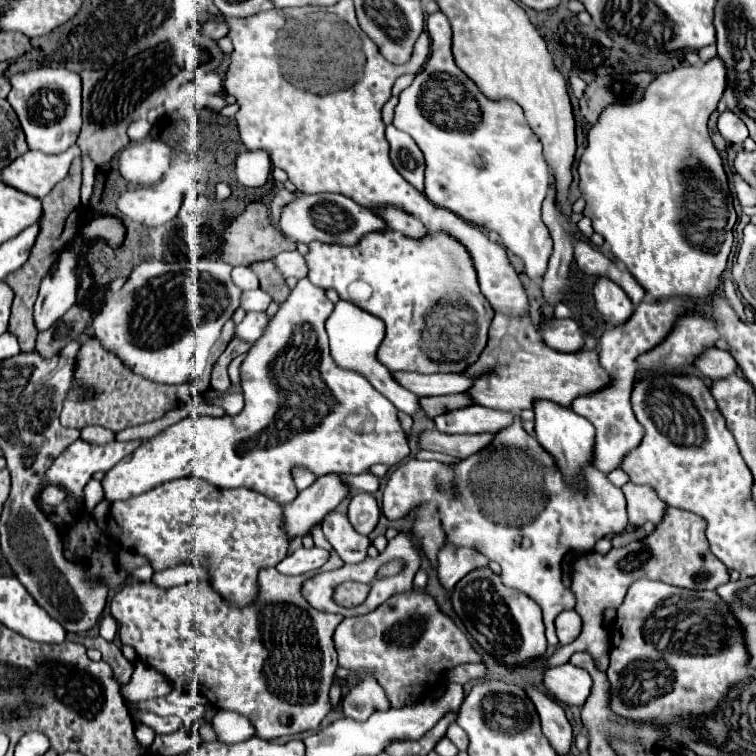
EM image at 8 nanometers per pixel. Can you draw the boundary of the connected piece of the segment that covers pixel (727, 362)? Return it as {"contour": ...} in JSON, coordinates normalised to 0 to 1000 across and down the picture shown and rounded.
{"contour":[[[942,460],[942,466],[931,466],[931,471],[921,476],[921,489],[944,505],[974,495],[974,487],[976,487],[974,476],[963,466],[950,460]]]}

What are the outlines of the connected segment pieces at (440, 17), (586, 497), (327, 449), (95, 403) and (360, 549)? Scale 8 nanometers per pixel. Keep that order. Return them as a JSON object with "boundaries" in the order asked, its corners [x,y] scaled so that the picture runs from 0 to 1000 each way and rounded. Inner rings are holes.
{"boundaries":[[[[582,13],[563,24],[563,37],[571,53],[569,77],[561,93],[550,98],[545,114],[529,122],[529,135],[521,153],[521,167],[532,175],[540,175],[561,201],[561,257],[577,272],[593,275],[630,299],[659,307],[664,315],[664,325],[693,347],[693,360],[698,362],[698,368],[717,370],[725,354],[725,341],[730,336],[730,315],[714,288],[714,272],[728,249],[728,225],[717,206],[717,190],[698,167],[696,153],[685,138],[677,138],[675,132],[646,132],[640,124],[632,122],[630,111],[624,111],[624,106],[619,106],[619,101],[614,101],[614,95],[603,87],[595,69],[598,40],[593,24]]],[[[683,556],[677,566],[667,566],[667,571],[659,571],[646,593],[611,608],[608,614],[593,616],[577,608],[540,608],[529,614],[519,624],[508,648],[508,680],[516,688],[526,688],[534,685],[542,675],[550,675],[556,664],[574,664],[579,669],[593,717],[630,725],[648,741],[659,743],[664,749],[664,772],[693,783],[717,804],[725,852],[738,852],[733,817],[741,810],[759,804],[759,788],[743,772],[743,738],[749,735],[749,730],[758,728],[771,731],[784,729],[794,712],[804,706],[817,706],[831,693],[828,659],[820,646],[807,640],[802,624],[778,619],[778,624],[772,624],[772,635],[778,635],[778,651],[762,651],[759,646],[751,646],[746,635],[741,635],[741,624],[735,624],[730,603],[725,603],[725,598],[714,593],[712,582],[706,577],[698,577],[688,556]],[[582,638],[598,638],[603,643],[603,656],[587,656],[579,648]]],[[[399,368],[392,381],[384,386],[384,392],[373,399],[370,410],[365,413],[365,418],[357,423],[354,429],[354,439],[349,439],[349,444],[344,450],[336,452],[336,458],[331,460],[331,466],[325,468],[325,476],[320,479],[317,484],[317,508],[323,511],[323,529],[325,529],[325,537],[317,548],[312,550],[294,550],[294,553],[278,553],[278,550],[249,550],[233,561],[228,561],[225,566],[220,566],[217,571],[190,582],[175,601],[169,601],[167,606],[161,606],[148,622],[140,624],[140,630],[135,632],[135,646],[138,646],[138,659],[146,661],[146,664],[153,664],[153,661],[167,661],[167,659],[175,659],[185,651],[196,651],[201,648],[206,640],[214,640],[214,638],[222,638],[222,635],[233,635],[233,632],[243,632],[243,630],[265,630],[270,635],[275,635],[278,640],[288,643],[288,646],[331,646],[331,648],[339,648],[339,651],[347,651],[352,653],[354,659],[360,659],[374,669],[378,663],[385,663],[389,656],[392,659],[392,643],[389,643],[389,632],[386,632],[386,622],[389,619],[405,619],[407,624],[413,624],[415,630],[429,630],[429,627],[437,627],[437,624],[452,624],[452,627],[479,627],[484,622],[489,622],[489,616],[495,614],[513,614],[513,616],[521,616],[521,614],[529,614],[540,601],[542,601],[542,593],[540,593],[540,585],[537,585],[537,574],[529,563],[529,556],[526,556],[526,542],[521,540],[521,534],[508,524],[503,521],[476,492],[468,492],[468,489],[455,489],[450,487],[439,471],[437,471],[437,463],[434,463],[434,442],[431,442],[431,434],[429,434],[429,426],[434,423],[434,418],[439,415],[442,410],[442,402],[434,397],[429,381],[421,381],[415,378],[407,368]],[[394,450],[394,484],[389,484],[389,489],[378,489],[376,492],[389,492],[386,497],[386,521],[376,519],[376,513],[362,503],[360,492],[362,492],[362,476],[368,471],[384,471],[386,466],[386,458],[389,452]]],[[[116,447],[103,466],[103,481],[98,489],[98,516],[90,521],[90,529],[85,529],[79,558],[87,566],[101,566],[101,569],[108,569],[111,563],[119,563],[119,561],[130,561],[151,571],[159,571],[169,563],[183,563],[183,561],[214,553],[222,542],[233,537],[233,532],[235,532],[233,511],[206,508],[201,503],[193,503],[185,495],[177,495],[172,487],[167,489],[159,474],[143,466],[127,447]],[[106,511],[119,513],[122,526],[114,526],[114,529],[106,526],[103,524]]],[[[437,677],[426,688],[426,704],[458,746],[476,746],[487,735],[489,714],[466,698],[460,683]]]]}

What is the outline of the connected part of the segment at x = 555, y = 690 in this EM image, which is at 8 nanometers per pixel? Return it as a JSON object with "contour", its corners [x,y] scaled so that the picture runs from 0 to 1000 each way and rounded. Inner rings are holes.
{"contour":[[[743,878],[728,884],[720,894],[722,910],[746,931],[772,931],[783,913],[783,897],[772,884],[759,878]]]}

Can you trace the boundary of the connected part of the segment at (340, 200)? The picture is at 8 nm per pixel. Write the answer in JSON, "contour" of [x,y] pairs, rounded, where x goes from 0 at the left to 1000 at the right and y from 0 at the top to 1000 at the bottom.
{"contour":[[[399,254],[392,257],[394,262],[373,278],[373,288],[370,288],[373,307],[389,315],[392,320],[410,323],[415,317],[423,317],[434,323],[468,325],[487,307],[511,304],[511,294],[495,278],[476,272],[452,257],[415,257],[415,259],[402,259]]]}

